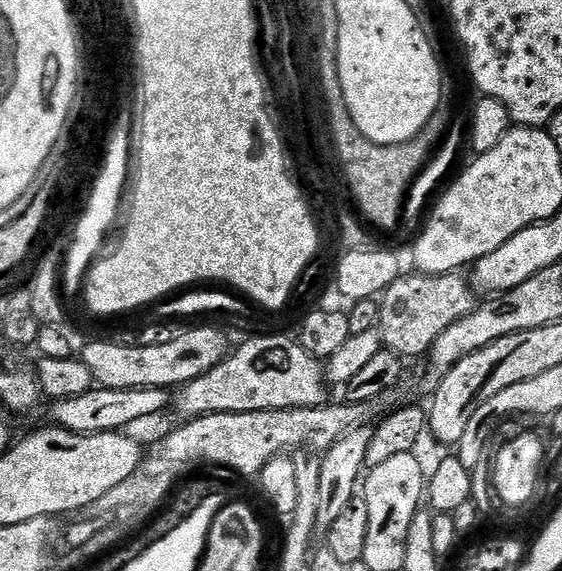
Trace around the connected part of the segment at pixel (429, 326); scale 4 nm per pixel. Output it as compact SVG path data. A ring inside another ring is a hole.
M448 272L442 276L422 276L420 274L402 274L397 277L396 282L387 289L380 297L381 317L377 319L377 328L381 334L381 343L389 350L402 350L401 348L432 348L435 338L451 326L451 322L459 322L475 307L475 289L464 275L457 272Z

